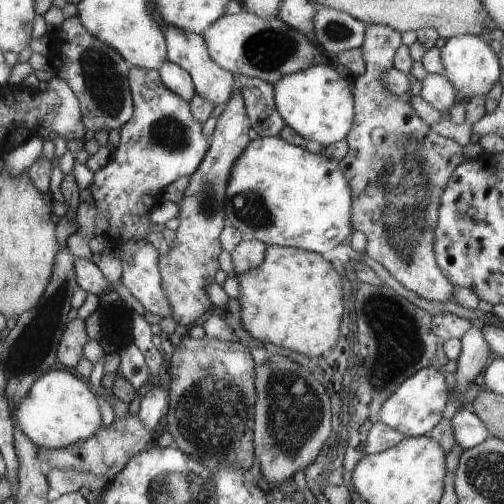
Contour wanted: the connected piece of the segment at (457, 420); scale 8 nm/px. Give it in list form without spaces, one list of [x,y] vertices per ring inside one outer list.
[[[466,408],[453,416],[450,426],[456,444],[461,446],[462,450],[470,450],[490,436],[486,424]]]

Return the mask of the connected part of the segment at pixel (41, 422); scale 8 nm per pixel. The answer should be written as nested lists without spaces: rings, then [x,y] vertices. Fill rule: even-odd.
[[[50,370],[48,374],[42,374],[38,380],[34,380],[26,392],[28,394],[14,408],[11,418],[16,420],[18,430],[41,449],[64,448],[72,442],[88,440],[102,428],[98,398],[86,386],[86,382],[70,371]]]

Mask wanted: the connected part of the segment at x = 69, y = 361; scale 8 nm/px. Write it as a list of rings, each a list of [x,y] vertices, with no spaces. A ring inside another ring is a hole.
[[[78,317],[69,321],[57,348],[57,362],[68,368],[76,367],[83,357],[83,348],[89,341],[84,321]]]

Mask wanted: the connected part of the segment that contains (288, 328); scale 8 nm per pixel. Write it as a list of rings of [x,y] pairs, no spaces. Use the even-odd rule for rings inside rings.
[[[268,244],[260,266],[236,275],[240,284],[238,302],[241,307],[240,322],[244,330],[258,342],[273,349],[294,350],[304,356],[320,356],[340,338],[340,324],[344,314],[342,278],[332,262],[315,252],[292,247]]]

